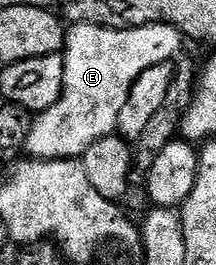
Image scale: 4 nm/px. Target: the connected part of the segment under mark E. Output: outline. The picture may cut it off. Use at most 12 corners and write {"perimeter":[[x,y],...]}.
{"perimeter":[[70,25],[64,87],[25,152],[68,161],[115,136],[132,83],[184,38]]}

